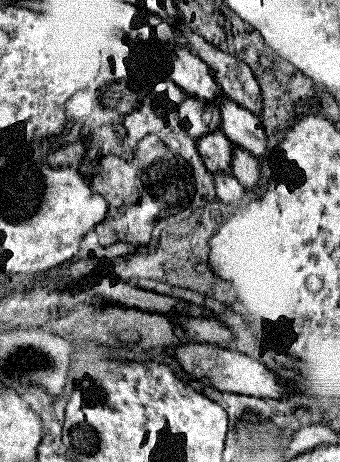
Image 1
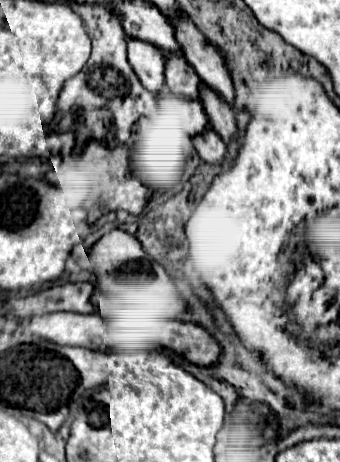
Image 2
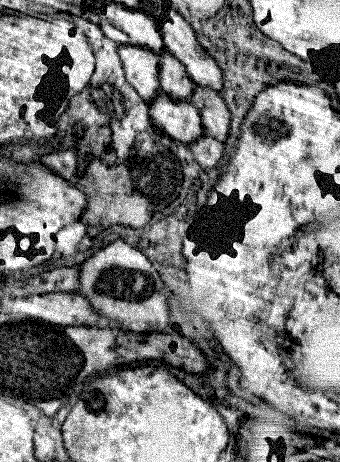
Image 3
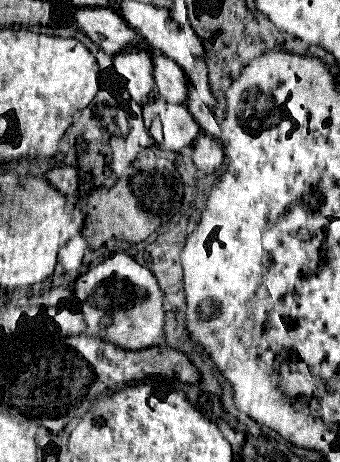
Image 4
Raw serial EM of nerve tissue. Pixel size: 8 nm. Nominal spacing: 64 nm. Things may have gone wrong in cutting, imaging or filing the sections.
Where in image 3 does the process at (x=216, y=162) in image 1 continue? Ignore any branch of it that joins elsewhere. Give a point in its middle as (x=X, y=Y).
(x=179, y=120)

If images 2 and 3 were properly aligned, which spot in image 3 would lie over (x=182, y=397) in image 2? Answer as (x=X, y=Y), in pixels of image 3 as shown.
(x=186, y=414)

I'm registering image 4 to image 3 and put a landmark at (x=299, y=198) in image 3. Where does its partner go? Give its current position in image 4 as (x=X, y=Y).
(x=294, y=182)

